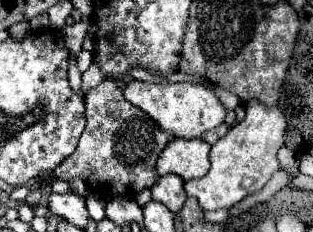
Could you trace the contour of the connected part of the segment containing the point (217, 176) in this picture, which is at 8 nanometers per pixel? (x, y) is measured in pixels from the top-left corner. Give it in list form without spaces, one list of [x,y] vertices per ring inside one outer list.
[[[258,100],[246,102],[244,122],[232,126],[226,136],[222,136],[210,150],[210,170],[206,176],[184,182],[188,196],[194,196],[202,210],[232,208],[236,202],[248,194],[258,192],[270,180],[270,176],[280,168],[276,152],[284,144],[286,118],[278,106],[264,108]]]

